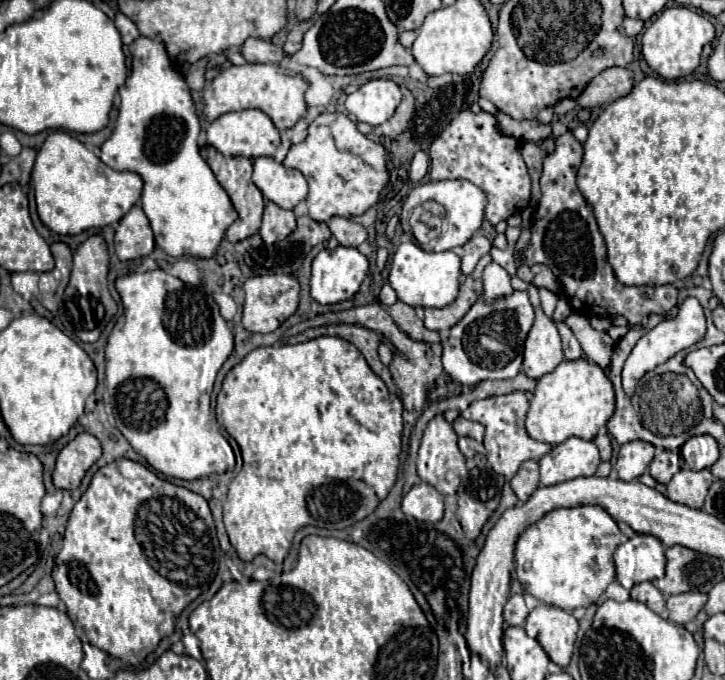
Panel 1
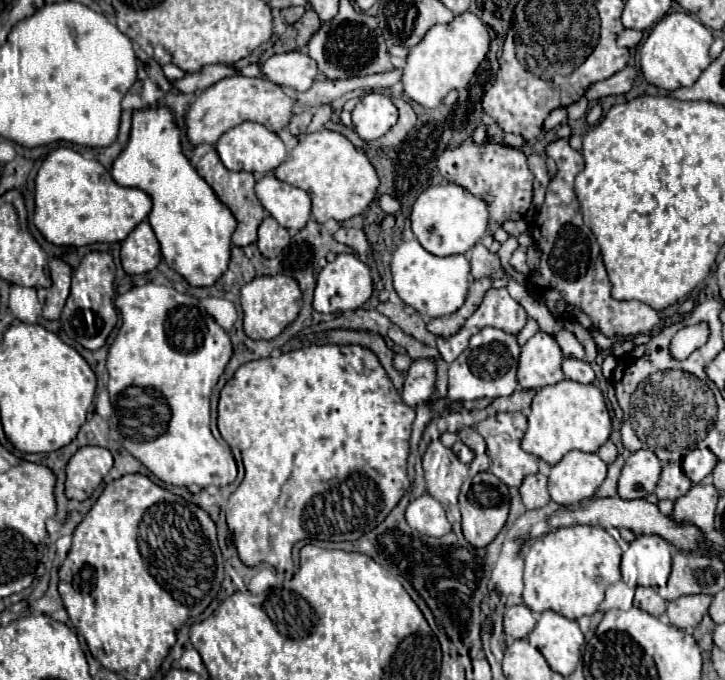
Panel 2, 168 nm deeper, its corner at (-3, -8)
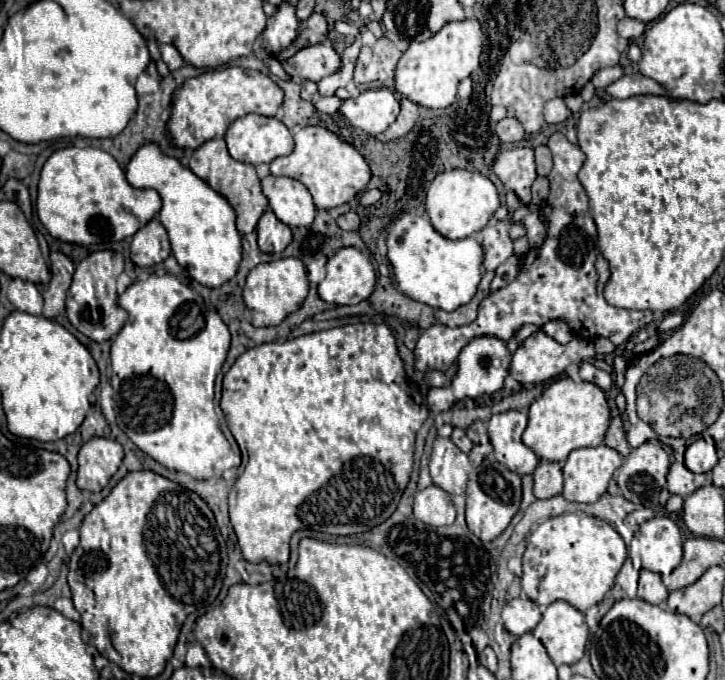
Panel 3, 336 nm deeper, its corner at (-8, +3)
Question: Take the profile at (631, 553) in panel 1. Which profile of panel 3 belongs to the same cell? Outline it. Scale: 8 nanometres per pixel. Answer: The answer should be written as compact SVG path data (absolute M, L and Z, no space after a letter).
M651 518L639 526L628 546L633 567L671 574L683 558L681 530L671 518Z

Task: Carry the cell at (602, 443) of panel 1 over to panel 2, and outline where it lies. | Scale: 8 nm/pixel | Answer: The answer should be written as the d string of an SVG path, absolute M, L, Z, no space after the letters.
M606 441L602 447L600 447L600 451L598 451L598 455L600 455L600 459L604 461L604 463L612 463L614 459L616 459L616 447L614 447L614 443L612 441Z

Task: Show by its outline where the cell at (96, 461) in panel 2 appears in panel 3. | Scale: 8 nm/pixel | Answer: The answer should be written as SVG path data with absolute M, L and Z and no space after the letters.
M91 438L79 450L77 486L89 492L101 492L123 460L123 448L109 438Z

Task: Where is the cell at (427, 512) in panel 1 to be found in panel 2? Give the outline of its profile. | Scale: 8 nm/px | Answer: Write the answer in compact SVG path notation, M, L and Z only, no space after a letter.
M424 493L422 497L414 499L406 509L406 521L412 529L422 535L442 537L450 531L450 523L446 519L444 507L432 495Z

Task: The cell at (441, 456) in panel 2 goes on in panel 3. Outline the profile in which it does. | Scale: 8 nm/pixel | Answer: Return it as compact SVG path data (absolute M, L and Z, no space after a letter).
M437 438L429 462L433 484L449 494L465 494L469 472L473 470L467 454L463 454L449 438Z

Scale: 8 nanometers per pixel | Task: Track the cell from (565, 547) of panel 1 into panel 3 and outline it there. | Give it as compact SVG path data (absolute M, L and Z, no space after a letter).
M561 514L541 522L529 536L523 552L521 586L529 600L539 606L549 606L555 600L565 600L585 612L599 604L615 584L615 576L627 558L627 548L617 530L587 514Z

